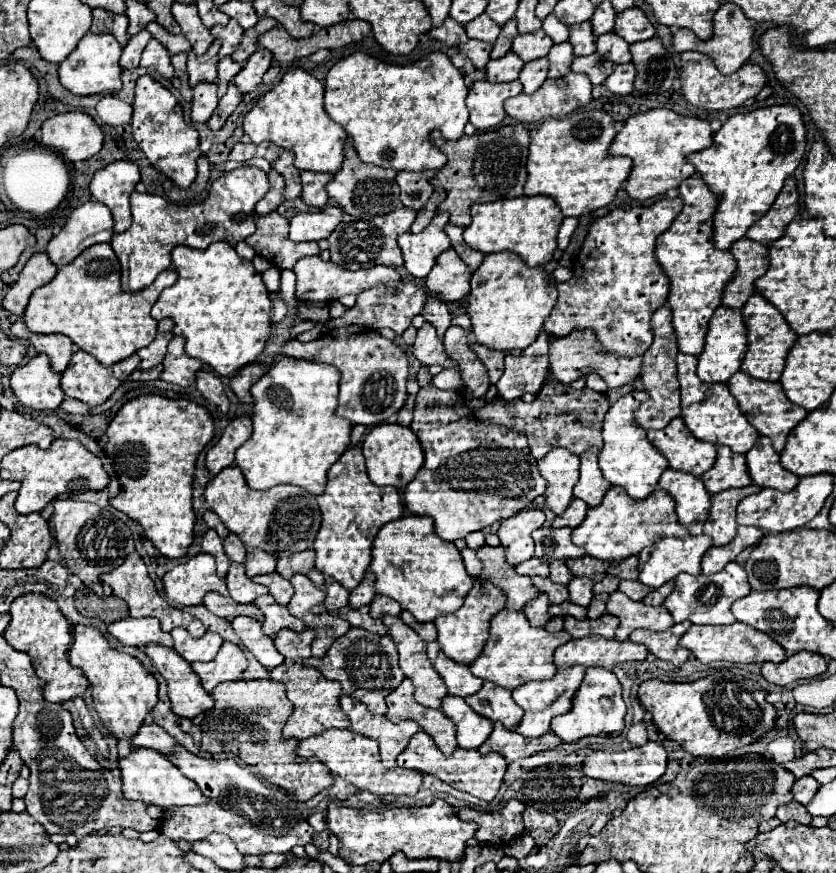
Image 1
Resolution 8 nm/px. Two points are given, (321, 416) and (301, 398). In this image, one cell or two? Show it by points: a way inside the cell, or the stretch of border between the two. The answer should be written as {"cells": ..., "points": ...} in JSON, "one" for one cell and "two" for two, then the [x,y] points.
{"cells":"one","points":[[321,415]]}

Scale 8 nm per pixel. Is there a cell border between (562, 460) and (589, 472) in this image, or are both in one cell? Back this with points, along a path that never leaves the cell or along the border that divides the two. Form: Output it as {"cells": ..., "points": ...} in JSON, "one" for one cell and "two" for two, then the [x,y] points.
{"cells":"two","points":[[573,498],[573,489],[579,480],[579,471],[581,466],[580,457]]}

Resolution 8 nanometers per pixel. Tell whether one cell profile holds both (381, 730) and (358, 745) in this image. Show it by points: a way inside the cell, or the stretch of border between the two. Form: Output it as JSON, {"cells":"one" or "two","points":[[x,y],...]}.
{"cells":"two","points":[[349,729],[362,734],[362,736],[376,739],[379,744],[382,764],[387,769],[397,767]]}

